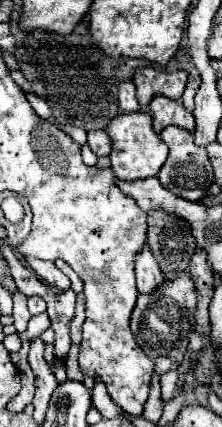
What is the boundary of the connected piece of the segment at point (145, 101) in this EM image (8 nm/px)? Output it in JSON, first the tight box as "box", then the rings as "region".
{"box":[133,67,187,109],"region":[[[141,67],[133,75],[133,83],[137,87],[139,105],[141,109],[145,109],[155,95],[165,95],[169,99],[181,99],[183,89],[187,85],[187,73]]]}

